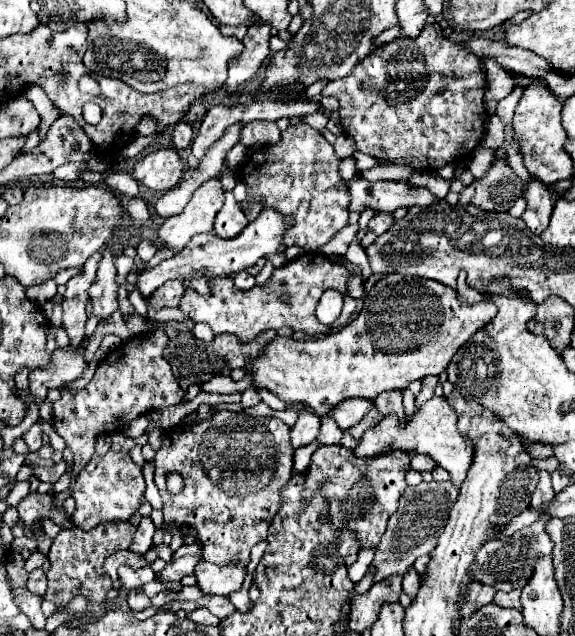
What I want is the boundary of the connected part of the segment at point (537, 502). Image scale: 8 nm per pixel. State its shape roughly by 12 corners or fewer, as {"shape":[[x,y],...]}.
{"shape":[[540,470],[532,508],[540,508],[554,498],[550,472]]}

